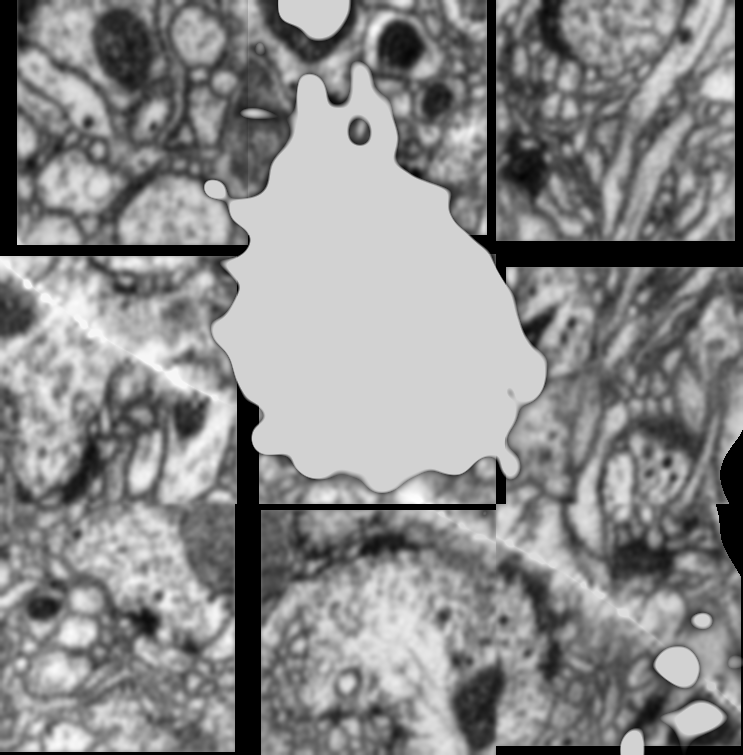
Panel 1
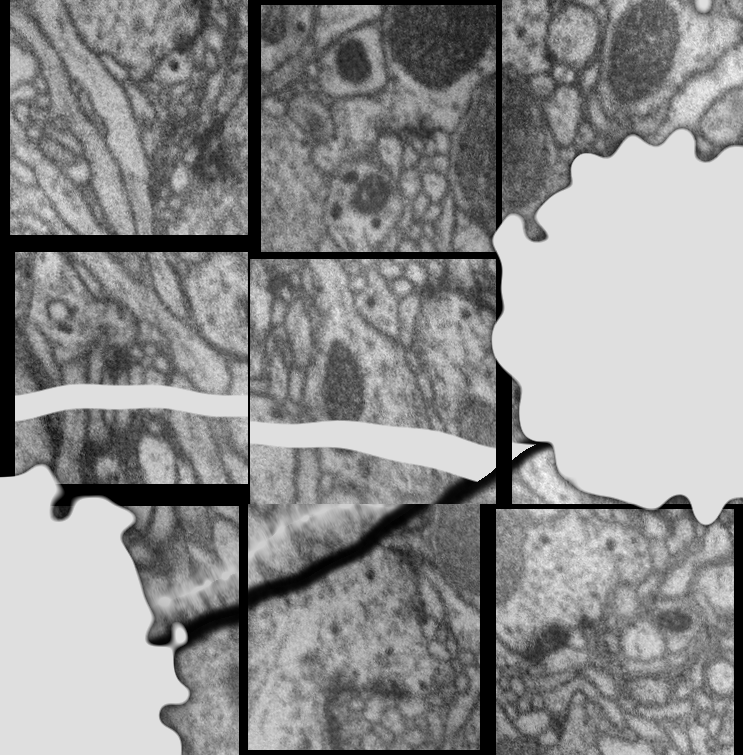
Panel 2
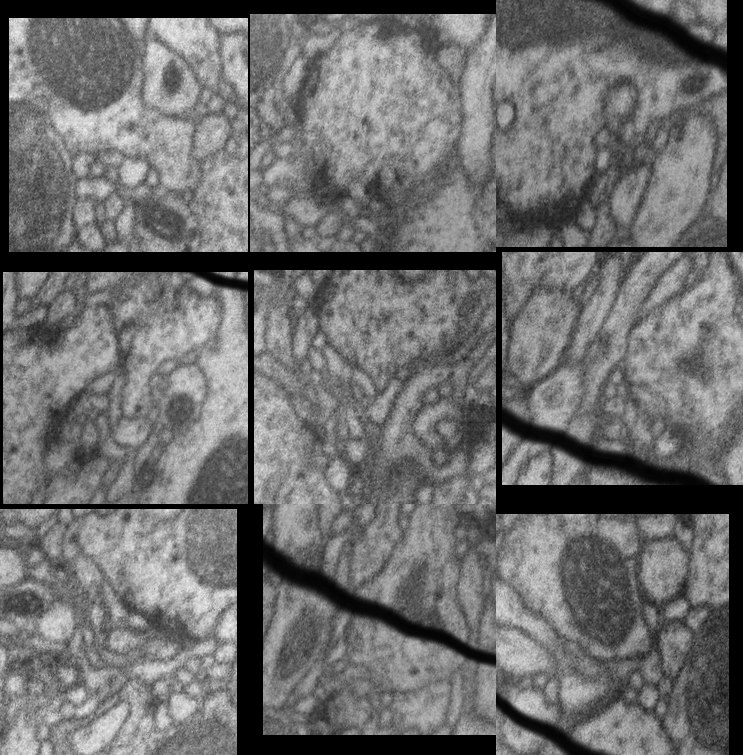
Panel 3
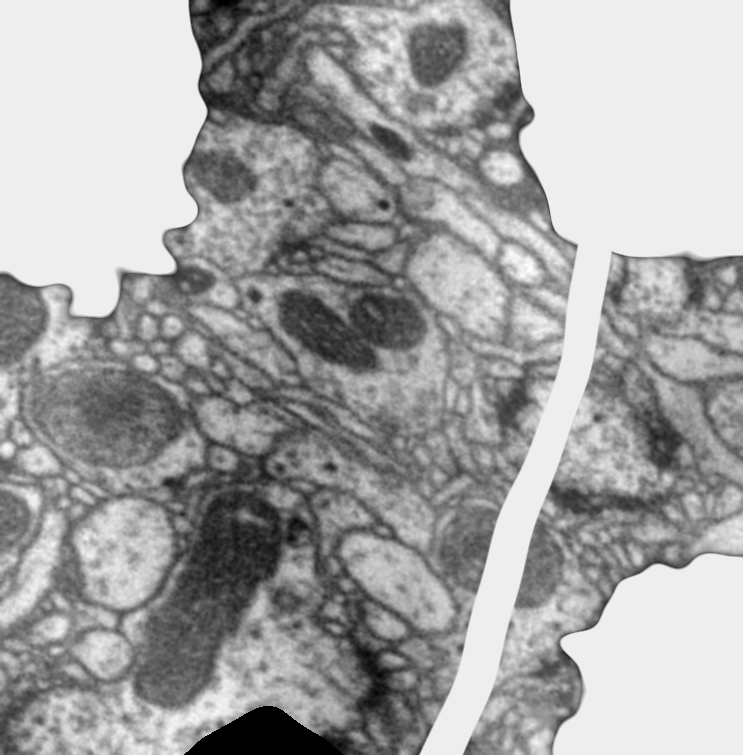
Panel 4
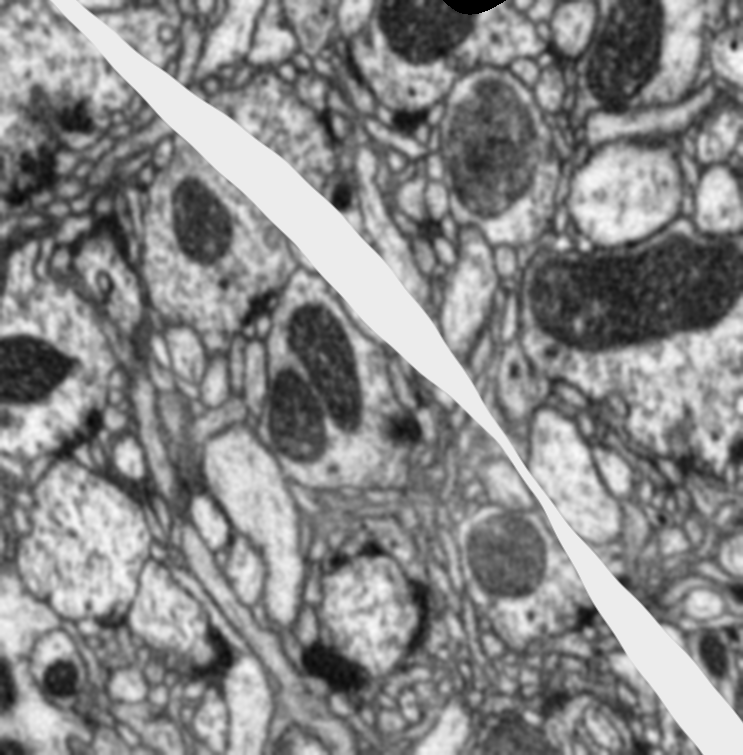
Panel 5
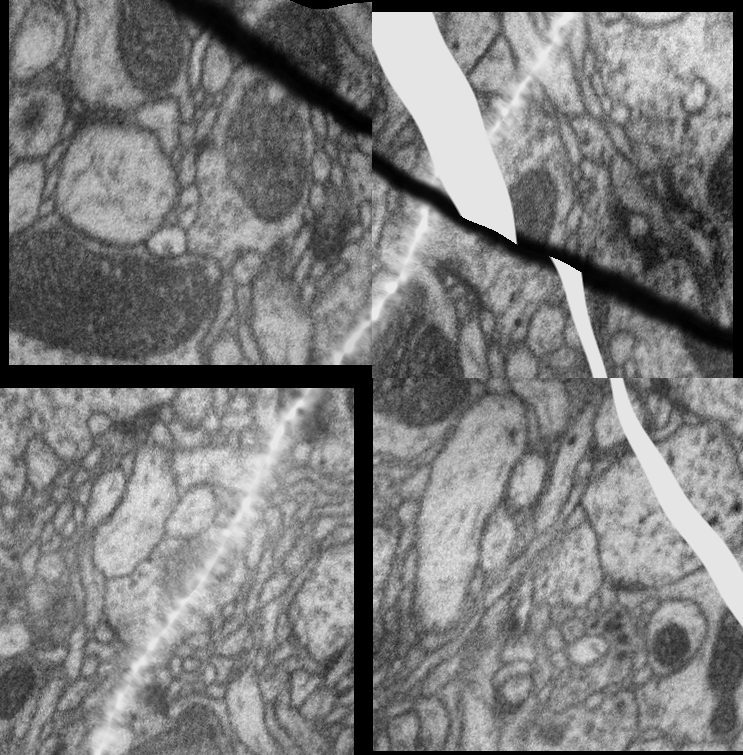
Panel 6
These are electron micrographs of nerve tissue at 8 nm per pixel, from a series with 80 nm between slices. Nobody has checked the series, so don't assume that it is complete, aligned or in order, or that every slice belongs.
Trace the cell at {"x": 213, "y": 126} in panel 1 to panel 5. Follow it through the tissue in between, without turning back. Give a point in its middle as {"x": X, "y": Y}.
{"x": 547, "y": 93}

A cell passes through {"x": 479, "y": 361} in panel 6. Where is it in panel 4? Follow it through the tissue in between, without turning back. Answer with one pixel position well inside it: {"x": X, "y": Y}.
{"x": 342, "y": 270}

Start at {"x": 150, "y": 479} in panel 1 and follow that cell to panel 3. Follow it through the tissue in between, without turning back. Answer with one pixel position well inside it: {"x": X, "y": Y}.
{"x": 627, "y": 194}

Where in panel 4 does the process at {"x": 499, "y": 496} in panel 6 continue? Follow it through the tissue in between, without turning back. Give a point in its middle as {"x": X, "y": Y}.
{"x": 456, "y": 280}

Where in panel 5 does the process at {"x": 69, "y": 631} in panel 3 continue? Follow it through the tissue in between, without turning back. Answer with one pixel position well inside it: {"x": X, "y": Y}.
{"x": 699, "y": 604}

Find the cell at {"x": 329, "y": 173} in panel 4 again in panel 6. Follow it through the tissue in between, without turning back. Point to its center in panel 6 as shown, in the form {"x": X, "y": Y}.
{"x": 545, "y": 336}

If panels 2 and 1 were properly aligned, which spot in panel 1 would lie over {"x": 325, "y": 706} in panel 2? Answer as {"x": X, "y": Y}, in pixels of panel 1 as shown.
{"x": 403, "y": 726}

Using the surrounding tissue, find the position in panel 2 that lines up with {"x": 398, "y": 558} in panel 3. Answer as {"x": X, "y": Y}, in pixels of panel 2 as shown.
{"x": 365, "y": 314}

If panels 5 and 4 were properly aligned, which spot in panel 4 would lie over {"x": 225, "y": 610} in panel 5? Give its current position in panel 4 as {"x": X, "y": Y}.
{"x": 624, "y": 313}

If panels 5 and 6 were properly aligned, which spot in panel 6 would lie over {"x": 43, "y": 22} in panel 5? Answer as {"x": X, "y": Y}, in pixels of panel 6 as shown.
{"x": 697, "y": 22}

